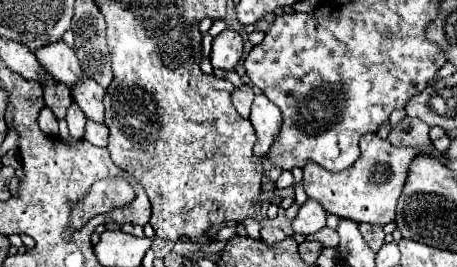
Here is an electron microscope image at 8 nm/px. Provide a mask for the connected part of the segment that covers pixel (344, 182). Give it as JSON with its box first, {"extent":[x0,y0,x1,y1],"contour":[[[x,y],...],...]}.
{"extent":[304,134,422,226],"contour":[[[366,134],[360,140],[360,158],[342,172],[330,172],[318,164],[306,164],[304,170],[304,190],[308,198],[322,204],[322,208],[330,214],[350,218],[354,222],[368,222],[384,226],[394,220],[396,202],[400,198],[402,186],[406,182],[410,162],[422,152],[414,148],[398,148],[388,140],[382,140],[378,134]]]}

